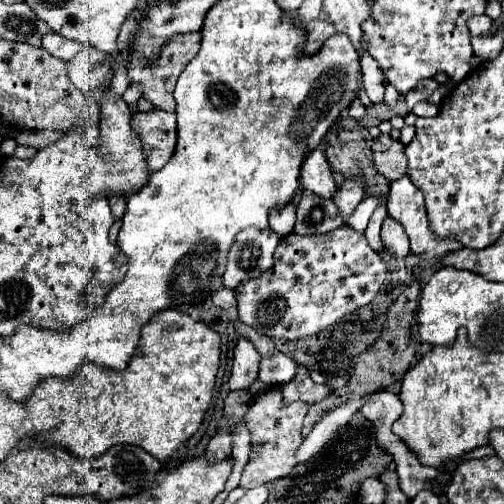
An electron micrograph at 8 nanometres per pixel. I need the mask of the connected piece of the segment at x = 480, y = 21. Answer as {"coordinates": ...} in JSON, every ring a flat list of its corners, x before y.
{"coordinates":[[481,15,481,17,475,17,471,19,469,23,469,31,473,37,481,37,481,35,487,35,491,29,491,19,487,15]]}

